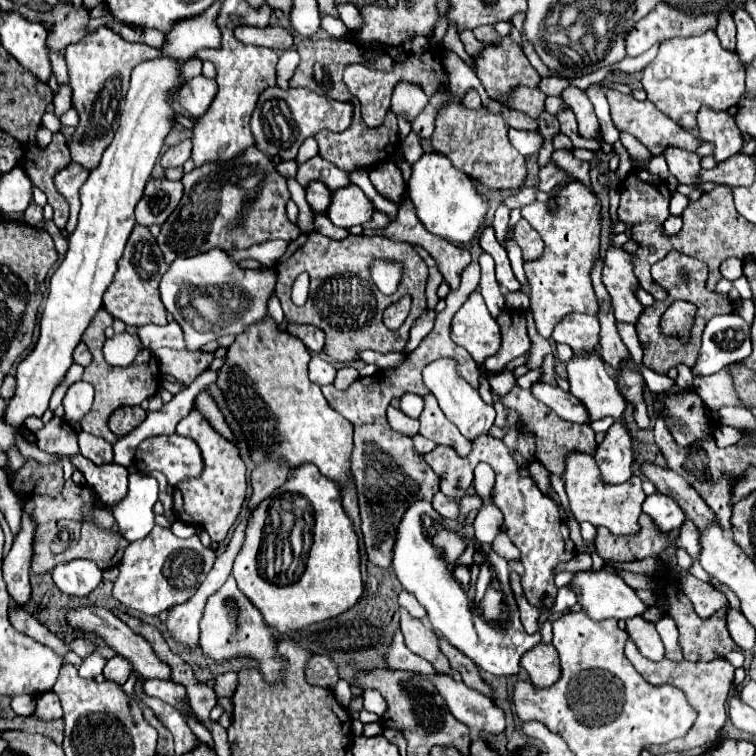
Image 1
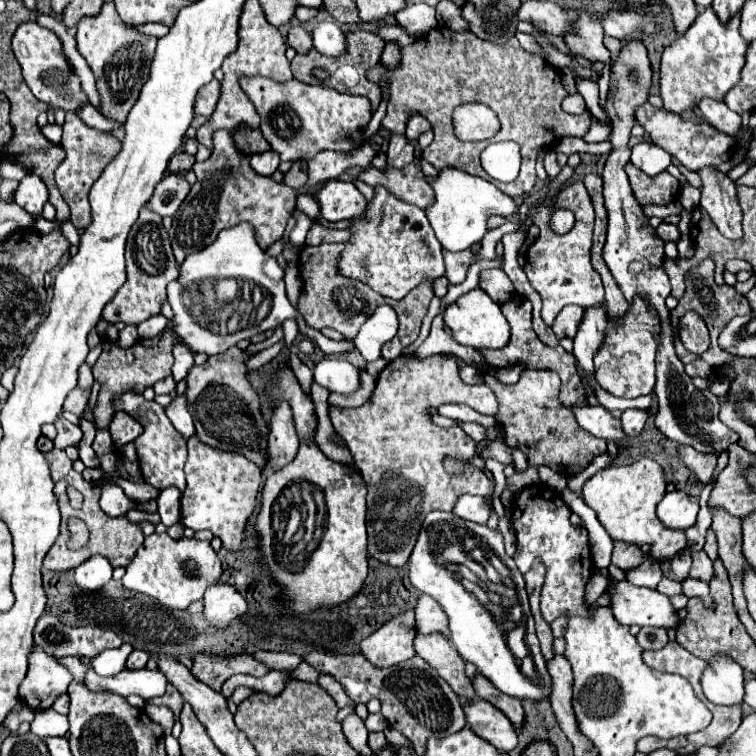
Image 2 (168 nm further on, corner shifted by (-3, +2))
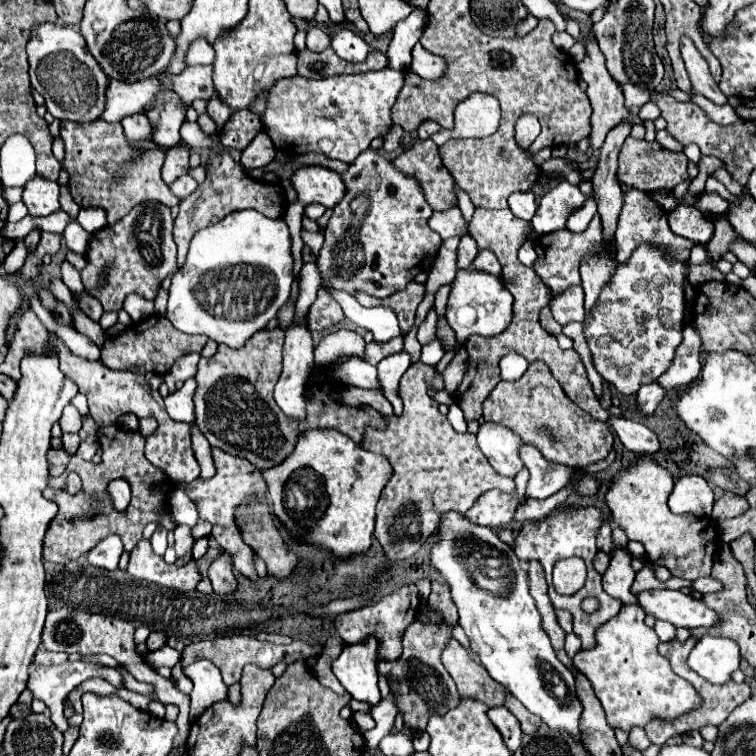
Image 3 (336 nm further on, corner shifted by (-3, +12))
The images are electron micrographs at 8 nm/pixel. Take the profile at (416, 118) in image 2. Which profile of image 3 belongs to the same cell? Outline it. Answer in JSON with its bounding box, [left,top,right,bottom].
[418,120,440,140]

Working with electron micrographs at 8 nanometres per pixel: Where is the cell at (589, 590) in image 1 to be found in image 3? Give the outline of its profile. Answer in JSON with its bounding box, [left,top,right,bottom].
[638,590,718,628]

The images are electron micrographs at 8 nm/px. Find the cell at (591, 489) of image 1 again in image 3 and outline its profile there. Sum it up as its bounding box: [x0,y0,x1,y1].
[606,454,720,580]

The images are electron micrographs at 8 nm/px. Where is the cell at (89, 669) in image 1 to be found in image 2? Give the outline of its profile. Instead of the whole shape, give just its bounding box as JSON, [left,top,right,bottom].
[90,644,134,676]

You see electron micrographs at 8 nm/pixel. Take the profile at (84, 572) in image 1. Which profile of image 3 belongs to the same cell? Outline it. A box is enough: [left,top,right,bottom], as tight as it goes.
[88,536,122,570]

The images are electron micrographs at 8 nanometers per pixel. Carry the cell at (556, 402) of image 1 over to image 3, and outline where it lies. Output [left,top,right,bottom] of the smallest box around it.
[606,416,660,454]

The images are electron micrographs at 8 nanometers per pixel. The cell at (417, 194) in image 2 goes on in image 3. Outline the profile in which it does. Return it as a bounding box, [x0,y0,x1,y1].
[392,140,456,210]

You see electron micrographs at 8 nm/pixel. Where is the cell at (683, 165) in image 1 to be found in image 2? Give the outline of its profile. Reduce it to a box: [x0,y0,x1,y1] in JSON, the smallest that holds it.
[700,166,744,240]

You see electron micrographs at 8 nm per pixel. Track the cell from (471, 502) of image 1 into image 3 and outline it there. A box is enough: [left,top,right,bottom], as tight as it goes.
[484,362,612,468]

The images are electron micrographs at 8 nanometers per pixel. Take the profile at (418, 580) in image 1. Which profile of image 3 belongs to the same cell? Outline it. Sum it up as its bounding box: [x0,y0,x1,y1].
[430,512,582,740]

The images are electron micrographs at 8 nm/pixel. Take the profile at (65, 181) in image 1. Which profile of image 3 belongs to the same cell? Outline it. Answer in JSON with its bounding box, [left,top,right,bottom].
[60,118,180,226]

